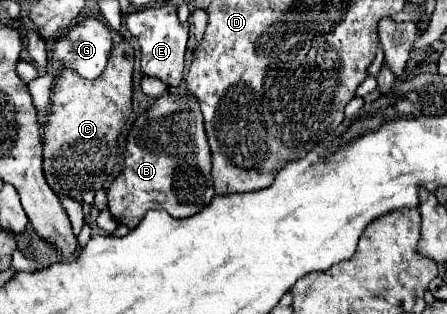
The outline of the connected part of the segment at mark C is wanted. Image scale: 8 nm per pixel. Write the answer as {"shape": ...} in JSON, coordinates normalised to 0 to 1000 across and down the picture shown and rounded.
{"shape":[[[271,127],[253,172],[244,178],[244,210],[235,217],[235,236],[217,248],[217,261],[190,261],[186,248],[172,248],[163,223],[141,223],[119,274],[119,338],[105,363],[101,389],[101,446],[96,446],[96,554],[110,580],[114,605],[128,624],[150,624],[163,637],[181,637],[181,624],[195,605],[239,605],[262,561],[266,541],[275,541],[275,497],[280,497],[280,459],[266,446],[280,395],[293,376],[293,236],[298,236],[298,146],[284,127]]]}

